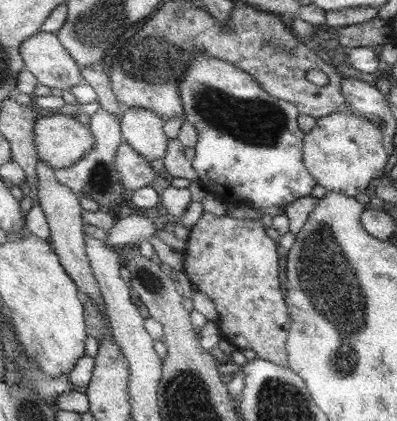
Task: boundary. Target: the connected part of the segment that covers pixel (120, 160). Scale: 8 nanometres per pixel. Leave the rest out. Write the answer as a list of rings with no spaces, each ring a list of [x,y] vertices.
[[[125,140],[118,151],[116,165],[126,189],[144,189],[154,180],[155,172],[149,160],[139,155]]]

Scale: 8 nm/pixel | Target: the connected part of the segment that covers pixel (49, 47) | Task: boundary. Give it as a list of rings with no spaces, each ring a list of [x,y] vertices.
[[[43,30],[25,42],[22,54],[26,67],[45,86],[71,92],[86,82],[80,63],[57,34]]]

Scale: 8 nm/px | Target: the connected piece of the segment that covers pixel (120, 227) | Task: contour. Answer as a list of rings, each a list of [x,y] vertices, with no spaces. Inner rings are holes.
[[[132,215],[119,220],[115,228],[108,230],[109,237],[105,241],[112,250],[124,247],[125,244],[138,246],[143,240],[150,242],[150,237],[157,234],[157,226],[144,216]]]

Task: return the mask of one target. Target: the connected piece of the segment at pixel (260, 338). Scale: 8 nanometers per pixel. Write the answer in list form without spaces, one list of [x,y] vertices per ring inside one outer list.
[[[204,212],[197,223],[187,239],[183,278],[212,299],[225,340],[238,349],[254,350],[258,358],[289,366],[286,338],[290,314],[280,290],[276,242],[268,238],[258,219],[240,220]]]

